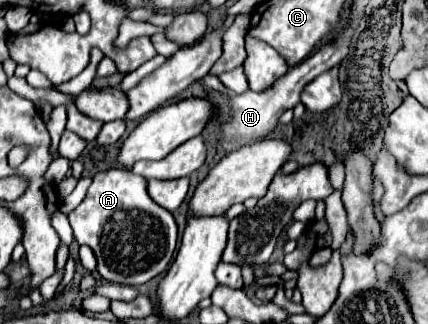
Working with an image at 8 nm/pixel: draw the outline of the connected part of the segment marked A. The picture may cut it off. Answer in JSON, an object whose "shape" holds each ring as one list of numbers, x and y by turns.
{"shape":[[123,168,97,172,85,200,69,214,69,222,75,240,95,252,99,274,109,282,125,286,141,286,163,274,177,242,173,214,149,198,145,178]]}

